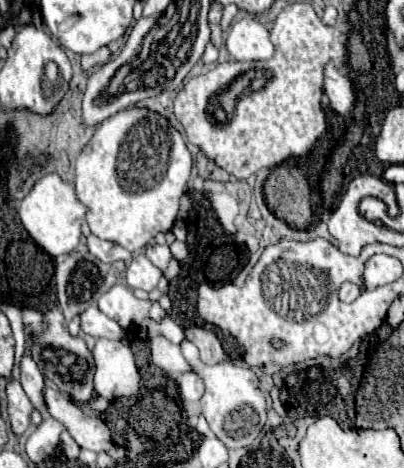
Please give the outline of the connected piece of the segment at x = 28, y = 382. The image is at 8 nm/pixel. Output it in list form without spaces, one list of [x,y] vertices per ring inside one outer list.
[[[25,357],[21,359],[21,369],[23,369],[23,375],[21,375],[21,385],[23,385],[23,391],[27,393],[29,401],[33,403],[33,407],[41,413],[41,415],[47,415],[47,407],[43,405],[43,375],[39,371],[39,367],[35,365],[33,359]]]

